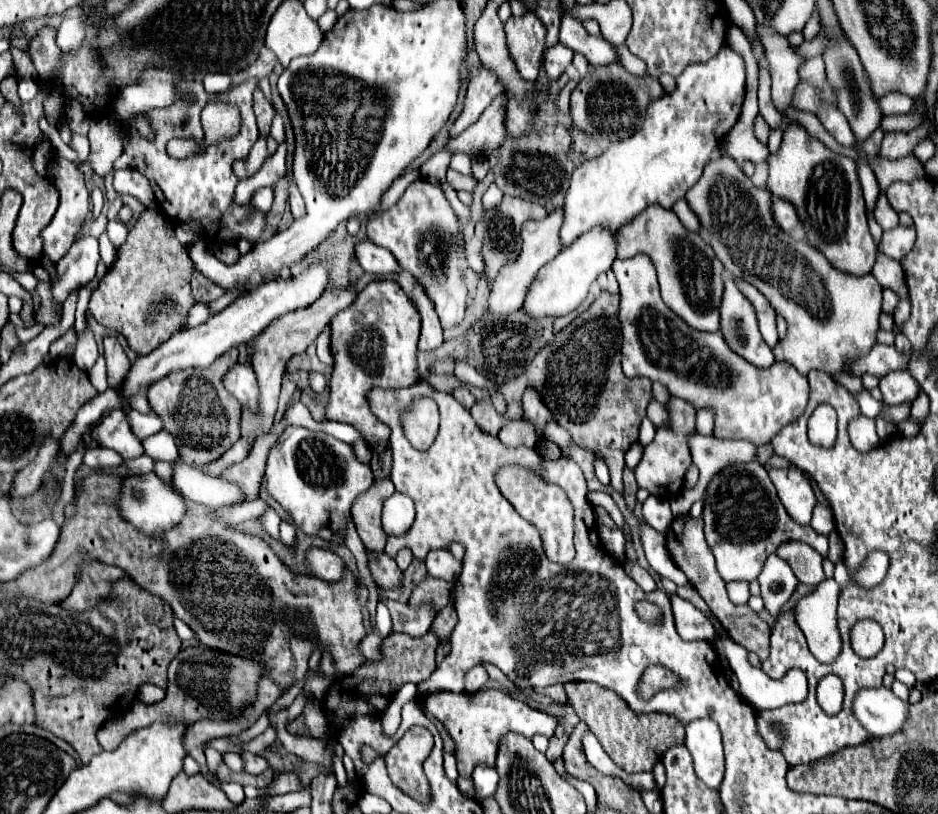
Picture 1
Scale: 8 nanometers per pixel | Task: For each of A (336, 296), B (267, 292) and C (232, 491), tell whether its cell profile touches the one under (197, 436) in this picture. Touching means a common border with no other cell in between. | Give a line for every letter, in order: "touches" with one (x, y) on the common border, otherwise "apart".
A: touches (240, 423)
B: touches (189, 367)
C: touches (188, 465)

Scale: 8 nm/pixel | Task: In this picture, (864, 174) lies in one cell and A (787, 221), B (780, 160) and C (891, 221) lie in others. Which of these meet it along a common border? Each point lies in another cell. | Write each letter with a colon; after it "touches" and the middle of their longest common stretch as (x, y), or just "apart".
A: apart
B: touches (860, 187)
C: touches (875, 202)

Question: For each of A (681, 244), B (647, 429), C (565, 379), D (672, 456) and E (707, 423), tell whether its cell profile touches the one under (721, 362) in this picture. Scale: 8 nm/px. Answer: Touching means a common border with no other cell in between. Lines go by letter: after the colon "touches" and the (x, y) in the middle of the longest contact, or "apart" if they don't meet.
A: touches (661, 296)
B: apart
C: touches (621, 348)
D: touches (685, 401)
E: touches (713, 417)

